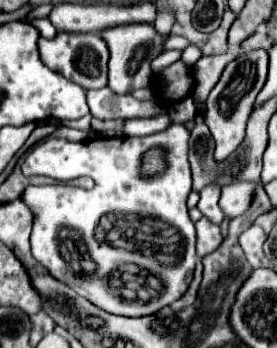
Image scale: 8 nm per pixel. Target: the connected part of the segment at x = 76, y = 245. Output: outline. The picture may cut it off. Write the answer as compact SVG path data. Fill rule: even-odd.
M192 96L174 102L168 116L170 126L166 130L142 138L118 136L84 142L46 138L22 164L22 172L26 176L44 174L56 180L90 176L96 180L92 190L28 186L20 198L34 214L30 236L32 256L48 268L56 280L64 282L98 308L118 316L156 314L186 292L194 274L196 230L186 208L186 198L192 190L188 160L190 130L186 124L196 116ZM152 146L164 146L168 150L168 170L154 180L142 180L138 176L140 156ZM106 148L118 148L118 164L116 154ZM126 266L146 272L142 274L142 286L146 286L150 278L162 280L160 294L152 294L144 304L138 304L134 298L140 294L136 294L134 288L120 288L118 284L112 286L108 276L112 272L120 274Z

